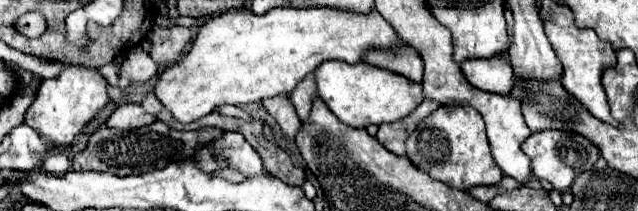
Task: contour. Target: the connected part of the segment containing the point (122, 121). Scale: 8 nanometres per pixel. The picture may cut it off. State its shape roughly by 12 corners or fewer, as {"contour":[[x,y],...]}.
{"contour":[[108,84],[107,92],[119,107],[107,127],[137,129],[155,117],[143,105],[127,101],[123,89]]}

